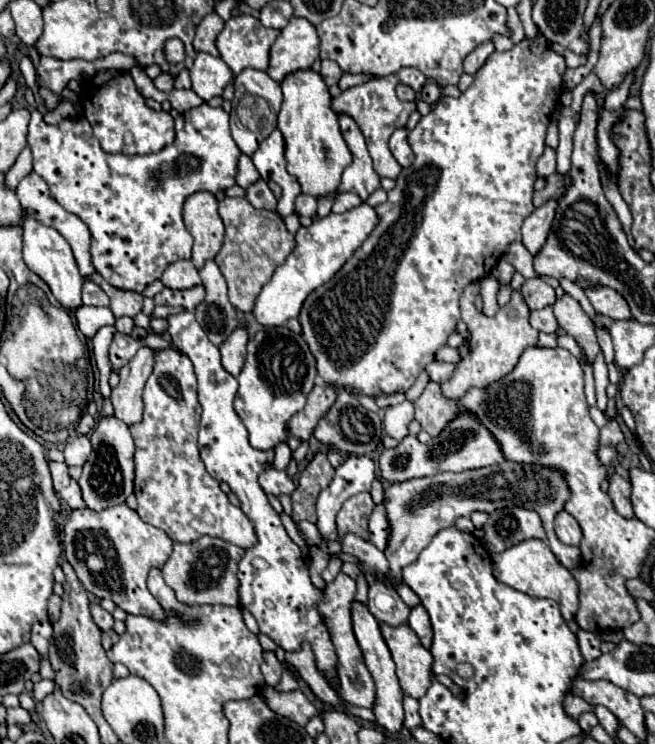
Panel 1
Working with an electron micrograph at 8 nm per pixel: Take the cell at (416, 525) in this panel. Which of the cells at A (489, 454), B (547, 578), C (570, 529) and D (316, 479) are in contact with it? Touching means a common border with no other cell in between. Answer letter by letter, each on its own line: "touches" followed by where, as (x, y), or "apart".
A: touches (444, 471)
B: touches (555, 556)
C: touches (555, 532)
D: apart

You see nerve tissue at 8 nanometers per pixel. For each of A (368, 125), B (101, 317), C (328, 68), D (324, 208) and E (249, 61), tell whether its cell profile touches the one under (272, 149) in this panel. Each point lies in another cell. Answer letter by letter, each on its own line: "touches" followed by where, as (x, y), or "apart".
A: apart
B: apart
C: apart
D: apart
E: apart

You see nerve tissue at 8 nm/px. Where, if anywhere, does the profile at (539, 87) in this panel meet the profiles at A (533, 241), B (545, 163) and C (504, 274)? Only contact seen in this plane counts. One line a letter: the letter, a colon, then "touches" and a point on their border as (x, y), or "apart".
A: touches (523, 222)
B: touches (537, 162)
C: touches (497, 264)

